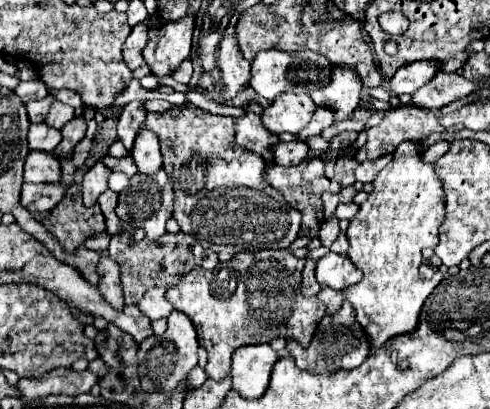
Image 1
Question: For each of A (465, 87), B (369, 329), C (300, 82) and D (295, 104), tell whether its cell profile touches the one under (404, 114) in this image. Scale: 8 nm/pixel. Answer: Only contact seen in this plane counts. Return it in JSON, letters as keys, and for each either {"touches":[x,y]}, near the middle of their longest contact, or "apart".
{"A":{"touches":[420,108]},"B":{"touches":[404,142]},"C":"apart","D":"apart"}

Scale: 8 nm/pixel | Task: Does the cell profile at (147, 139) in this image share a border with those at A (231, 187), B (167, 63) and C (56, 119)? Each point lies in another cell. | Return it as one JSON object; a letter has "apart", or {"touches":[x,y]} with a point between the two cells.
{"A":{"touches":[159,146]},"B":"apart","C":"apart"}

